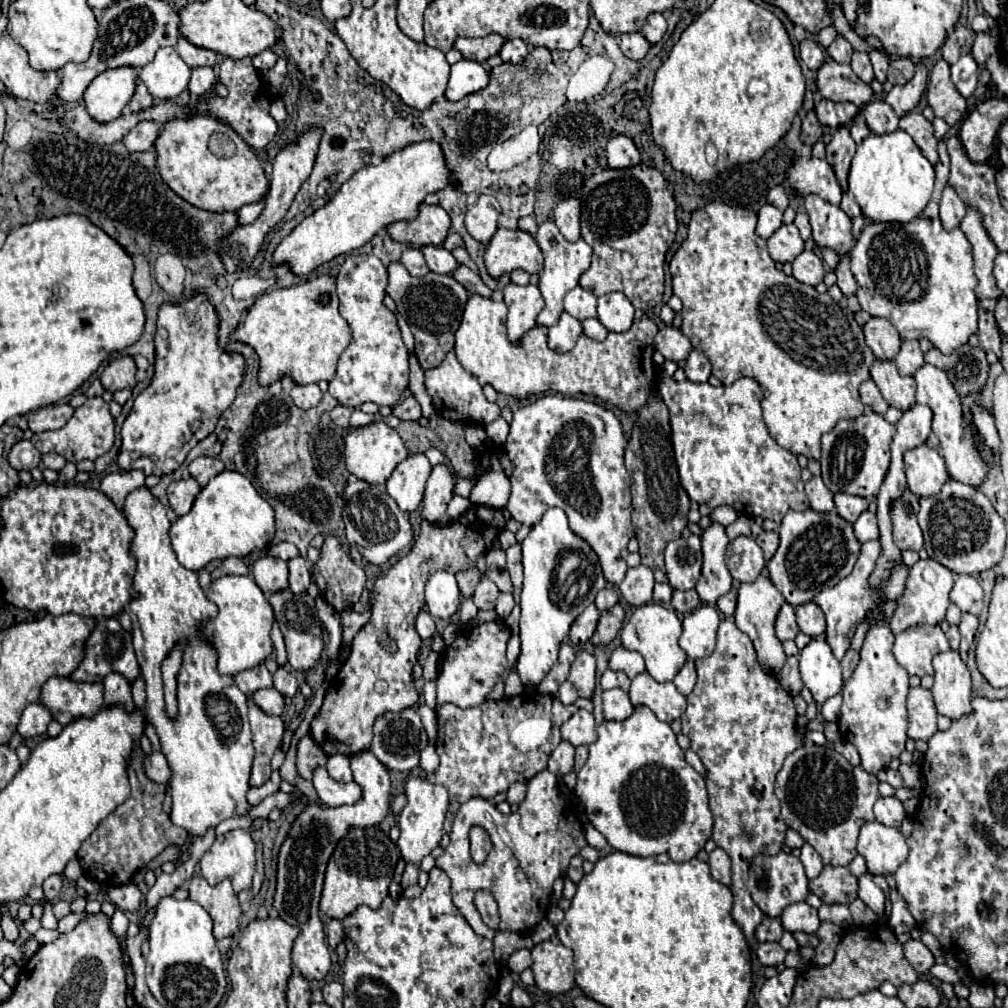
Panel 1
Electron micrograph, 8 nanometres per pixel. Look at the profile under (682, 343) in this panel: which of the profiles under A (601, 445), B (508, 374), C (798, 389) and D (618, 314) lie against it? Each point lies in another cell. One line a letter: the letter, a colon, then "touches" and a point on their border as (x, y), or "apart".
A: apart
B: touches (654, 339)
C: touches (687, 338)
D: apart

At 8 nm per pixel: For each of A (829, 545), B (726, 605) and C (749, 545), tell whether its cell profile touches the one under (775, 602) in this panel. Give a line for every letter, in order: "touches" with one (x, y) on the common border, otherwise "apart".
A: touches (777, 588)
B: touches (736, 601)
C: touches (751, 581)

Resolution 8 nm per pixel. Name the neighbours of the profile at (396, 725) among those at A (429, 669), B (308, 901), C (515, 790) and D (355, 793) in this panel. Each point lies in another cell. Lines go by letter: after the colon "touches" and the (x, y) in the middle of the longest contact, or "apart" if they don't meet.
A: apart
B: touches (378, 759)
C: apart
D: apart

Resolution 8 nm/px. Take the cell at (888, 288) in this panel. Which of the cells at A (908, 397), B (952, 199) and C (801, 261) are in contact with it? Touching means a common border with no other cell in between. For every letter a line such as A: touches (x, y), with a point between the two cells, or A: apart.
A: apart
B: touches (944, 228)
C: apart

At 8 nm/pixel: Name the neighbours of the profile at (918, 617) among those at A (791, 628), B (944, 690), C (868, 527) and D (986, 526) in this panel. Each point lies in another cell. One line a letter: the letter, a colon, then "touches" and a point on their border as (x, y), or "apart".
A: apart
B: apart
C: apart
D: touches (942, 564)

